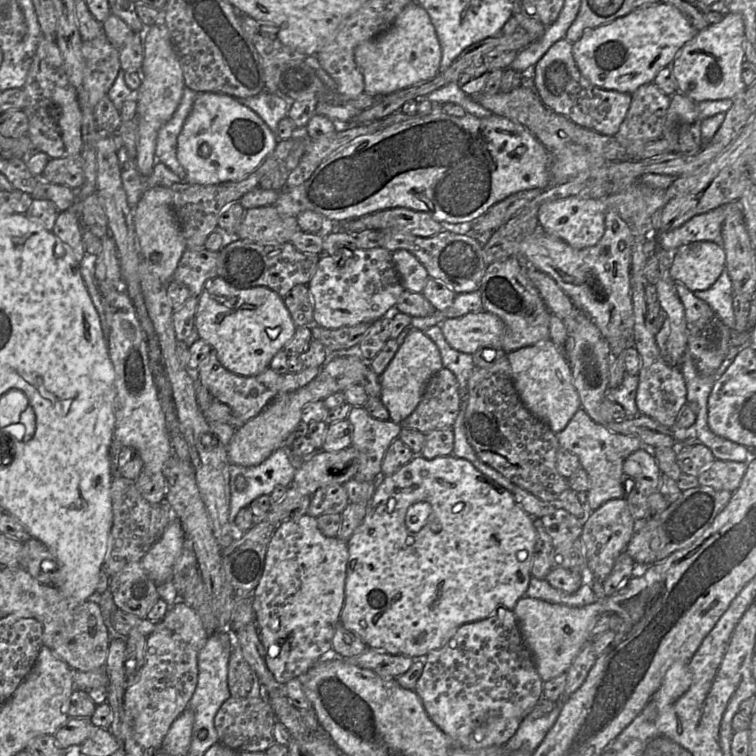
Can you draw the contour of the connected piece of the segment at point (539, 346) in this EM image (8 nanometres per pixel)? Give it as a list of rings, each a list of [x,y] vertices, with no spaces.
[[[551,339],[506,353],[515,389],[523,405],[545,422],[554,433],[561,432],[581,408],[565,354]]]

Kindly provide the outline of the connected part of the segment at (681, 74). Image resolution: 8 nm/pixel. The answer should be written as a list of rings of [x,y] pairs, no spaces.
[[[728,12],[720,22],[697,31],[671,63],[678,92],[696,103],[707,100],[734,99],[747,86],[742,79],[745,61],[745,26],[741,15]]]

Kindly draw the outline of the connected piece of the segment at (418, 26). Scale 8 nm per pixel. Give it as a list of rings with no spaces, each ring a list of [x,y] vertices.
[[[414,1],[385,32],[359,44],[354,56],[363,74],[364,93],[385,96],[434,78],[439,73],[441,46],[428,13]]]

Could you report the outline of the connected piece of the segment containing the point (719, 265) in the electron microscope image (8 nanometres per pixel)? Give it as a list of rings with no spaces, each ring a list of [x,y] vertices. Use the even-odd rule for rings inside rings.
[[[699,241],[675,251],[670,276],[692,292],[709,289],[726,268],[726,254],[721,245]]]

